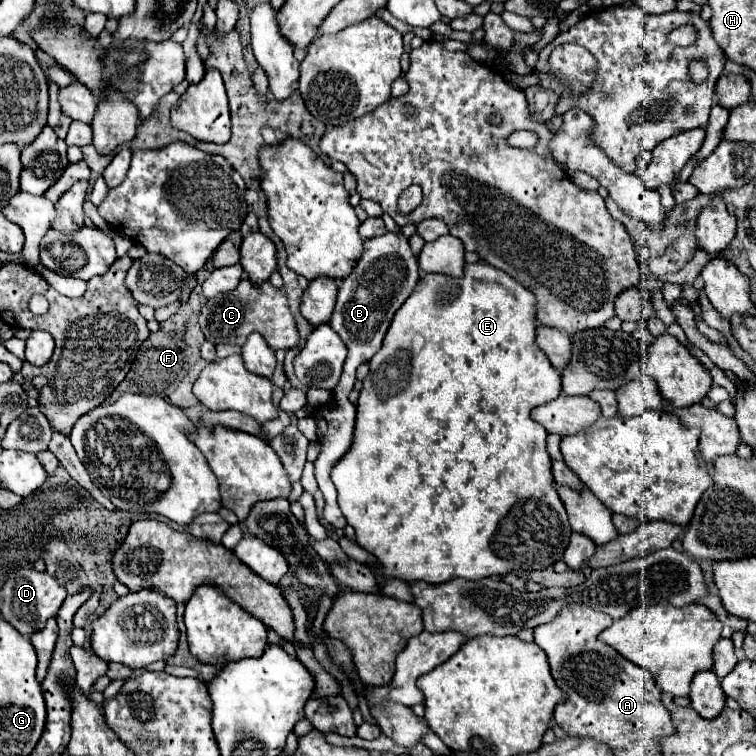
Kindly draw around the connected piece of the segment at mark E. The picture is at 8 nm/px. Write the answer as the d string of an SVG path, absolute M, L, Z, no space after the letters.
M476 261L476 263L466 263L466 273L464 277L454 278L446 277L446 275L436 273L426 273L420 283L416 285L416 289L412 291L412 295L404 301L404 307L400 307L400 311L396 313L396 319L392 319L390 327L388 327L388 333L384 337L384 343L380 347L380 351L372 357L370 361L370 373L366 375L364 379L364 389L360 391L360 399L358 399L358 405L356 405L356 411L358 411L358 417L356 417L356 439L352 443L352 451L348 451L348 455L344 459L340 459L340 463L336 463L336 467L332 469L332 481L338 489L338 505L346 517L346 521L356 529L356 543L366 549L368 553L372 553L378 563L380 563L380 571L372 569L374 575L380 579L380 577L398 577L398 579L424 579L426 583L442 583L442 581L448 581L448 579L454 579L454 577L460 577L460 579L470 579L470 581L476 581L476 579L484 579L484 577L494 577L494 575L504 575L504 573L520 573L520 571L532 571L532 569L546 569L546 567L552 567L556 561L562 559L562 553L564 549L568 547L568 539L572 535L570 531L570 525L568 525L568 519L566 519L566 509L564 509L564 503L554 487L554 477L552 477L552 463L550 463L550 455L546 451L546 429L538 423L534 423L530 419L530 411L546 401L552 401L560 395L562 391L562 377L560 373L548 363L548 357L544 355L544 351L536 345L536 297L532 293L528 293L528 289L520 287L520 283L516 283L516 279L510 279L504 271L484 263L484 261Z

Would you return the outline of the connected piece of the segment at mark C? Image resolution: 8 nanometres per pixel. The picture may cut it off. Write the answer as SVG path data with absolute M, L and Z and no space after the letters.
M242 279L234 291L216 295L216 299L206 301L200 313L200 327L208 341L212 343L234 343L244 345L252 331L258 331L272 349L292 349L298 345L300 335L296 329L296 319L288 307L288 297L276 289L270 281L260 287L252 285L250 279Z

